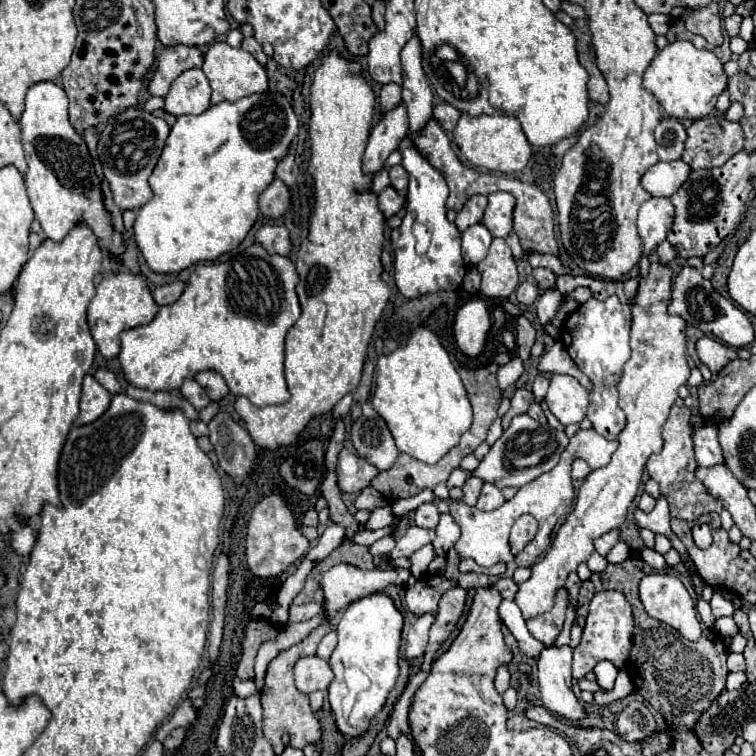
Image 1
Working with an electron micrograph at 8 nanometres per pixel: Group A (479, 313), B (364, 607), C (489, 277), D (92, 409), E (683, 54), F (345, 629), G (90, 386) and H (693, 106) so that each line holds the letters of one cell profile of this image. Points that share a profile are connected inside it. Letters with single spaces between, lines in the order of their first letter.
A
B F
C
D G
E H

